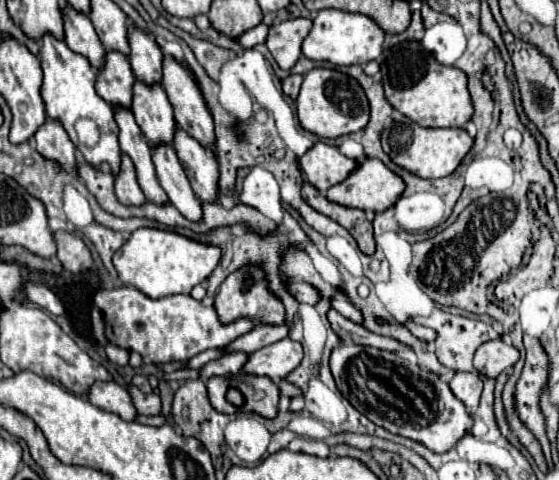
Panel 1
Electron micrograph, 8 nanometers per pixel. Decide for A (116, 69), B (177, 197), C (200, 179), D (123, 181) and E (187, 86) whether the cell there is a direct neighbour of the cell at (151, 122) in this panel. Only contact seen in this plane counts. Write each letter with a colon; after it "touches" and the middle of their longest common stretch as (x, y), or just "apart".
A: touches (131, 92)
B: touches (162, 143)
C: touches (174, 134)
D: apart
E: touches (169, 101)

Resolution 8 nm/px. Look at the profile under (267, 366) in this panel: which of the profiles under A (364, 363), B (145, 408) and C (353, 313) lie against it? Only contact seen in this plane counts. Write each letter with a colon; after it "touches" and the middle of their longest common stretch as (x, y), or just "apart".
A: apart
B: apart
C: apart

